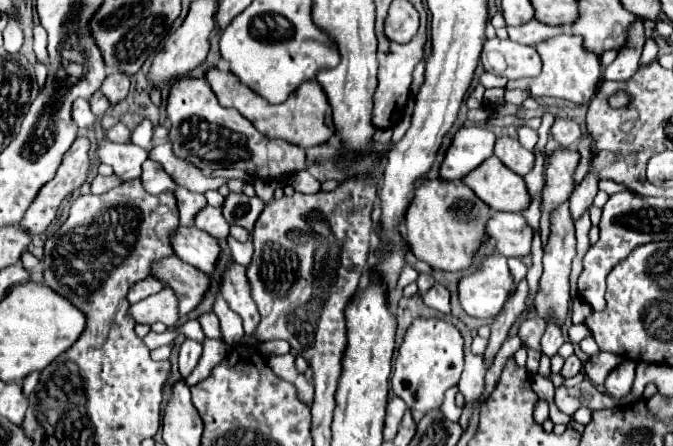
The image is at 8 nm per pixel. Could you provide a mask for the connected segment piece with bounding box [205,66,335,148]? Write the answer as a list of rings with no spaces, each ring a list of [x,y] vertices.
[[[213,66],[205,72],[205,80],[215,90],[219,104],[223,104],[225,108],[235,108],[239,114],[251,120],[251,124],[259,132],[267,134],[269,138],[283,138],[291,144],[311,148],[327,142],[335,132],[331,124],[331,106],[327,102],[323,88],[315,80],[303,82],[303,86],[299,86],[299,90],[295,90],[295,94],[291,94],[291,98],[287,98],[287,102],[281,104],[269,104],[265,98],[243,86],[243,82],[239,82],[239,78],[235,78],[235,74],[231,74],[229,70],[223,72]]]

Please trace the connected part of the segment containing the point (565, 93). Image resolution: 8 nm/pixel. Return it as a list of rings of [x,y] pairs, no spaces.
[[[561,34],[561,36],[555,36],[555,38],[549,38],[549,40],[543,40],[543,42],[535,44],[535,50],[539,52],[541,62],[543,62],[541,74],[535,76],[535,78],[511,80],[507,84],[507,88],[529,90],[535,98],[555,96],[555,98],[569,100],[573,104],[585,104],[593,98],[593,94],[597,90],[599,76],[601,76],[599,58],[597,58],[597,54],[587,54],[587,50],[583,50],[583,40],[579,36]]]

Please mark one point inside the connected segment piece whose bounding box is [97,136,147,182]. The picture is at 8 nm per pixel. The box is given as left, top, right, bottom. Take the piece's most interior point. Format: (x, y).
(126, 160)

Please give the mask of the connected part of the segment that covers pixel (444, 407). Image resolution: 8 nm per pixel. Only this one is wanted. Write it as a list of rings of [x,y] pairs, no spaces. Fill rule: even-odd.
[[[453,386],[447,390],[447,394],[445,394],[445,400],[443,400],[443,404],[441,404],[441,412],[443,412],[443,416],[447,418],[447,420],[459,420],[461,418],[461,408],[457,406],[457,402],[455,402],[455,394],[458,392],[458,386]]]

